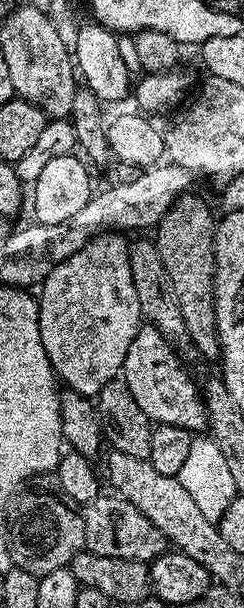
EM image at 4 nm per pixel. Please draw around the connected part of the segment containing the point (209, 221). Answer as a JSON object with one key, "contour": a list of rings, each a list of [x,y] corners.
{"contour":[[[192,195],[179,196],[171,205],[171,209],[158,223],[157,232],[153,237],[159,248],[161,263],[165,263],[165,271],[169,271],[169,279],[177,291],[177,304],[181,306],[181,315],[185,319],[185,331],[189,335],[193,349],[203,357],[218,362],[219,332],[217,331],[217,311],[215,310],[215,231],[217,217],[211,214],[211,209],[199,197]]]}

